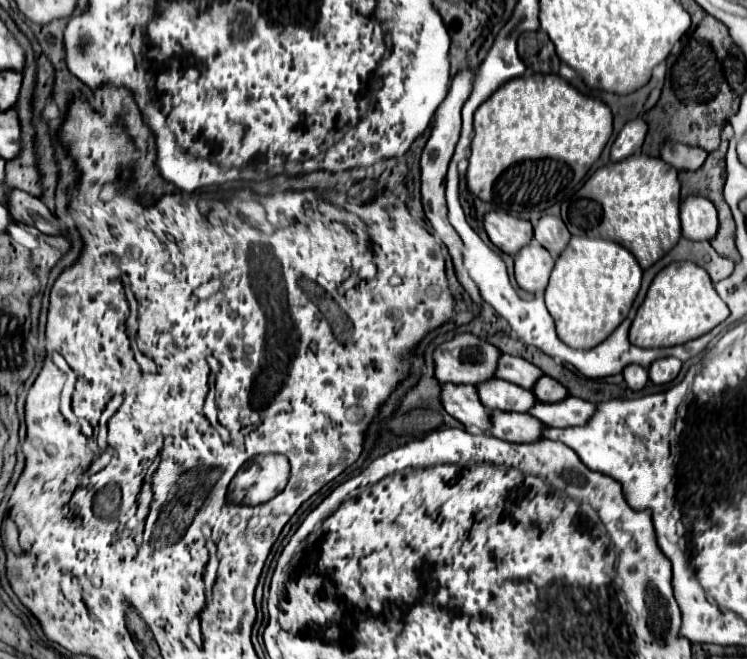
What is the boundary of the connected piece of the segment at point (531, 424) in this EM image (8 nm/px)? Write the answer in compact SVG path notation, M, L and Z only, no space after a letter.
M491 412L491 436L501 438L505 442L519 442L519 444L531 444L537 442L537 438L543 438L543 422L537 420L531 414L519 414L519 412Z

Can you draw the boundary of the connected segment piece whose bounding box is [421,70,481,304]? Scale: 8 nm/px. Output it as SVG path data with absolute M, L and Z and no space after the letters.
M459 72L451 86L449 86L449 92L445 96L445 100L441 102L441 106L437 108L437 114L433 116L433 130L431 130L431 138L423 150L423 156L421 156L421 196L423 196L423 208L425 208L425 214L429 218L429 222L433 224L433 228L437 230L437 234L441 236L441 240L445 242L445 246L449 248L449 254L453 258L453 264L455 264L455 274L457 274L457 280L461 282L461 286L469 292L471 300L475 304L481 304L481 294L479 294L479 288L475 286L475 282L469 278L465 266L463 266L463 242L461 238L457 238L457 232L453 230L453 226L449 224L447 220L447 204L445 204L445 174L447 174L447 166L449 166L449 160L453 156L453 150L457 146L457 140L459 140L459 132L461 132L461 106L465 104L465 100L469 98L471 94L471 86L473 86L473 78L475 74L473 72Z

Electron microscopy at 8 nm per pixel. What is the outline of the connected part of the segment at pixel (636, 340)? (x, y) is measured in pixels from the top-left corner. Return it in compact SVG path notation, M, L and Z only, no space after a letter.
M673 262L651 282L649 292L633 318L629 340L639 348L679 346L711 332L727 316L729 308L717 296L709 274L691 262Z

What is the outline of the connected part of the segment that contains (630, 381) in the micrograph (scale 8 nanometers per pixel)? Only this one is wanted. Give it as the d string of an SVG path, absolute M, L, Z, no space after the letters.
M629 364L629 366L623 370L623 378L625 378L625 382L627 382L627 386L629 386L631 390L641 390L641 388L647 384L647 380L649 380L647 370L641 368L639 364Z

